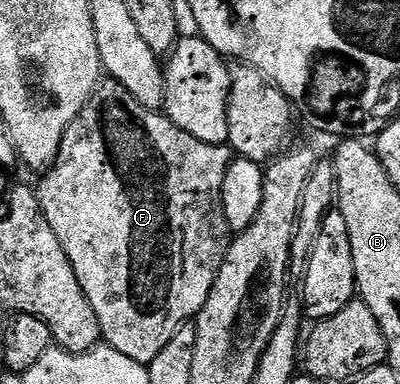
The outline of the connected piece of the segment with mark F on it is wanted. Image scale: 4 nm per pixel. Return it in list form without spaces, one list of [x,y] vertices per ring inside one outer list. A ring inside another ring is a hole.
[[[108,78],[100,82],[95,92],[91,94],[91,100],[81,109],[81,113],[65,129],[65,137],[59,146],[59,152],[54,163],[46,168],[43,180],[37,186],[39,204],[53,229],[57,233],[57,241],[65,249],[69,261],[73,265],[73,273],[77,273],[77,281],[89,297],[89,305],[97,313],[97,319],[101,325],[102,342],[108,347],[117,349],[117,353],[125,353],[133,361],[144,365],[150,365],[153,357],[173,341],[173,333],[185,323],[190,323],[198,316],[199,310],[209,301],[209,293],[213,289],[213,281],[217,281],[217,273],[221,273],[221,265],[231,248],[233,229],[227,223],[225,209],[223,208],[223,186],[227,170],[231,168],[233,152],[227,145],[209,145],[205,141],[197,141],[185,129],[181,129],[166,114],[159,111],[151,111],[125,85],[121,85],[116,79]]]

